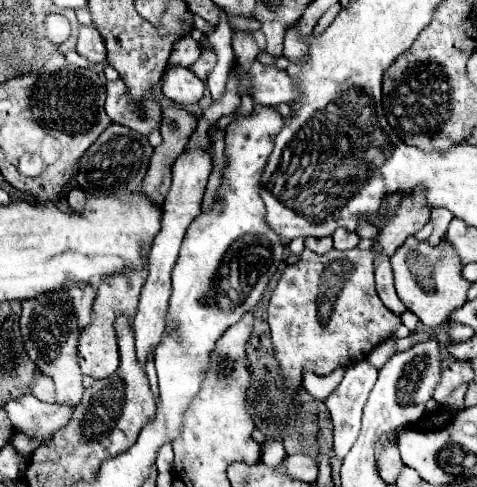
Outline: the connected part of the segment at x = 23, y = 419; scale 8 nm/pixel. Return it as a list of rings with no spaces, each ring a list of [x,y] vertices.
[[[24,394],[16,400],[10,400],[4,410],[8,412],[14,430],[24,432],[30,438],[38,438],[40,442],[48,442],[60,428],[64,428],[64,424],[68,424],[74,408],[46,404],[36,396]]]

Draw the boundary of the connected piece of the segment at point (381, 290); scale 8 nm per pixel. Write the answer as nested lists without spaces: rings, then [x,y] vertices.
[[[380,260],[380,264],[376,264],[376,290],[378,290],[378,296],[384,302],[384,306],[388,310],[392,310],[396,316],[406,312],[406,306],[402,304],[402,300],[396,294],[394,280],[392,280],[392,266],[388,260]]]

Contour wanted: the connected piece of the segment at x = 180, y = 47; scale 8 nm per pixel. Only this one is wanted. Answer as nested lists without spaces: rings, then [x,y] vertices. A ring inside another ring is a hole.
[[[186,36],[180,42],[174,44],[172,56],[170,56],[170,64],[184,64],[184,66],[192,66],[198,58],[202,56],[202,46],[198,40]]]

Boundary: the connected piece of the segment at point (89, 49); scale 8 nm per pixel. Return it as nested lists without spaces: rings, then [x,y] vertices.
[[[80,26],[80,34],[78,34],[78,46],[76,52],[86,56],[90,60],[90,64],[98,64],[106,60],[106,44],[104,38],[100,36],[98,28],[92,26]]]

